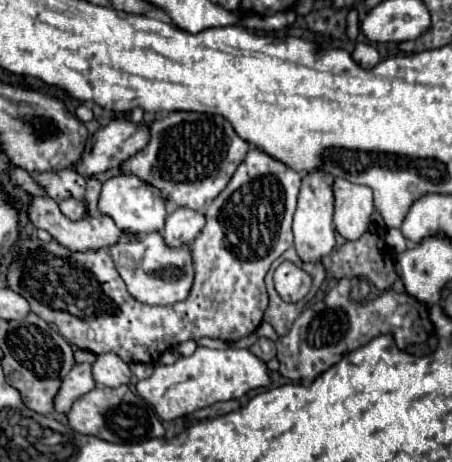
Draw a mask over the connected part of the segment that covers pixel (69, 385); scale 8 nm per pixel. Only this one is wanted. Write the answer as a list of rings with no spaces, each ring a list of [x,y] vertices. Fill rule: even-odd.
[[[81,363],[75,365],[67,377],[63,379],[59,393],[53,399],[53,407],[57,413],[67,413],[69,405],[73,405],[73,401],[85,393],[89,393],[95,387],[95,381],[91,377],[91,365],[89,363]]]

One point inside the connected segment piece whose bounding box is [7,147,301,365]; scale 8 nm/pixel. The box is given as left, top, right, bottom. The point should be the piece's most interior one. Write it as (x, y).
(228, 298)

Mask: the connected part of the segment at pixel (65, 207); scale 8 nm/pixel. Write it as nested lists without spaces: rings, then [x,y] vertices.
[[[65,199],[59,203],[61,213],[65,213],[65,217],[69,217],[71,221],[79,221],[81,217],[85,217],[85,209],[83,203],[77,199]]]

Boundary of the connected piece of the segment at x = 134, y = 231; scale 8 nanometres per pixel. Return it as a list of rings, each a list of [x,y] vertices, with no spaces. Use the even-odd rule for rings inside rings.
[[[117,175],[103,183],[101,195],[99,195],[99,213],[107,215],[115,221],[115,225],[129,235],[141,235],[141,233],[153,233],[161,231],[165,225],[165,201],[161,201],[161,193],[157,189],[149,189],[143,181],[137,181],[137,177],[129,175]]]

